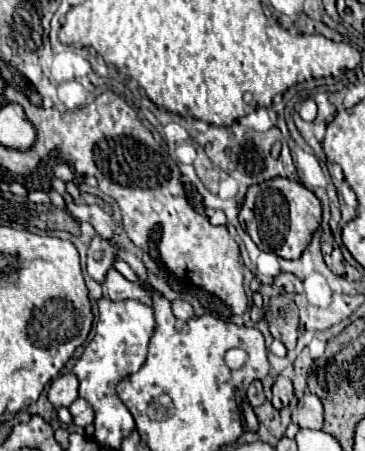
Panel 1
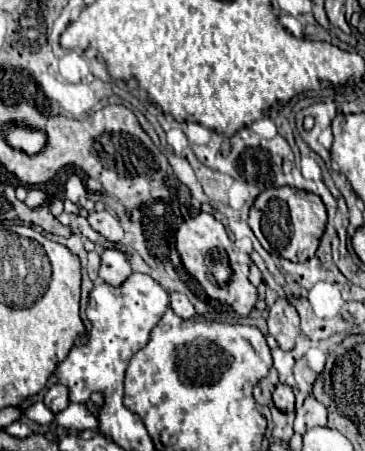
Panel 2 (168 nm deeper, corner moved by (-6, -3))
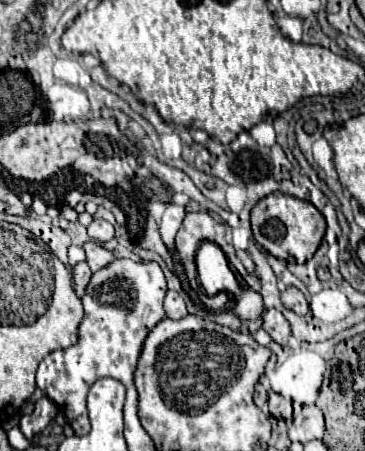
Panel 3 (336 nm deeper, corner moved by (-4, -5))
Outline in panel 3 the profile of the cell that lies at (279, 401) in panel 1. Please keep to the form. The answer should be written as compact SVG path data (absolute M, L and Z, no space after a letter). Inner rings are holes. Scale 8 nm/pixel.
M268 392L268 409L276 420L284 420L286 426L290 426L293 421L293 408L290 400L276 392Z

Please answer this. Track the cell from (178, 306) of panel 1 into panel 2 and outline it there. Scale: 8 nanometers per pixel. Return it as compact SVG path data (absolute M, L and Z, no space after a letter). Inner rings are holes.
M170 292L170 308L180 318L192 318L196 314L196 310L194 310L192 302L188 300L188 296L180 294L180 292Z

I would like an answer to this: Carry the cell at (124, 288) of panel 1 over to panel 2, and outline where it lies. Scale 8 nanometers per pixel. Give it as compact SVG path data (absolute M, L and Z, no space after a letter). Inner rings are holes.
M114 248L100 250L100 272L98 272L98 276L104 282L122 284L128 278L128 274L132 274L132 268L120 250L114 250Z

